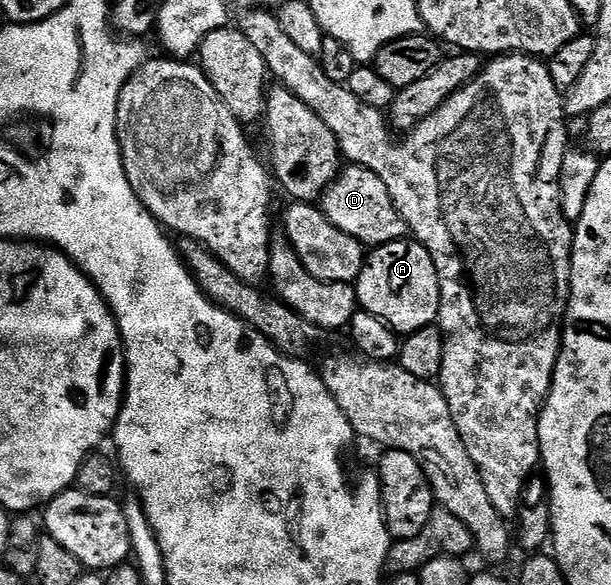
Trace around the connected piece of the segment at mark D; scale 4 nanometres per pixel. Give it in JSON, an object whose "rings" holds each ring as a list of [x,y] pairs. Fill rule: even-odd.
{"rings":[[[346,166],[338,174],[337,180],[325,190],[319,200],[319,206],[331,221],[331,225],[335,225],[335,229],[347,233],[370,248],[376,249],[385,243],[406,238],[405,222],[398,213],[397,206],[391,201],[387,185],[383,185],[383,181],[365,167]]]}

